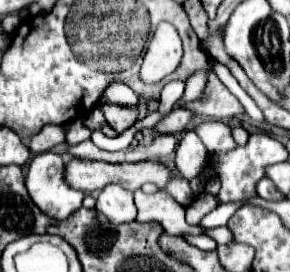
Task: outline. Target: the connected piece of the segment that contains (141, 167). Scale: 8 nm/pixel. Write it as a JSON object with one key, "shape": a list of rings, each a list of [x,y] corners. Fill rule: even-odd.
{"shape":[[[71,160],[67,166],[65,166],[65,174],[67,174],[67,182],[69,186],[77,188],[77,190],[83,190],[85,194],[87,192],[101,192],[105,186],[109,184],[119,184],[123,186],[125,190],[139,190],[143,184],[151,182],[155,184],[157,188],[165,188],[165,184],[169,184],[173,180],[173,172],[169,166],[165,164],[159,164],[159,162],[135,162],[135,164],[109,164],[109,162],[97,162],[97,160]]]}

